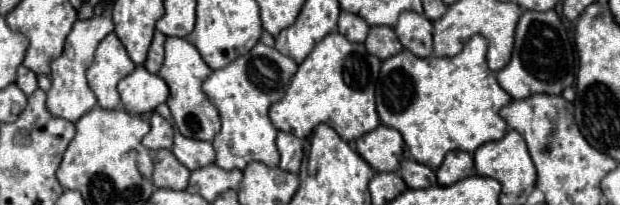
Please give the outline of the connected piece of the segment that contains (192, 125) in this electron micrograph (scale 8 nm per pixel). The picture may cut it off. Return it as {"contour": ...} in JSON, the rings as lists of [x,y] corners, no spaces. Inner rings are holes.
{"contour":[[[170,36],[166,38],[166,58],[158,72],[158,76],[168,84],[170,96],[168,96],[168,108],[172,112],[174,124],[180,130],[182,136],[196,138],[196,140],[212,140],[220,130],[220,116],[218,108],[208,100],[208,96],[202,92],[202,82],[212,74],[210,66],[202,60],[200,52],[194,44],[190,44],[184,38]]]}

